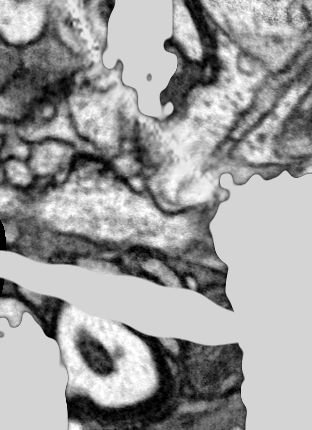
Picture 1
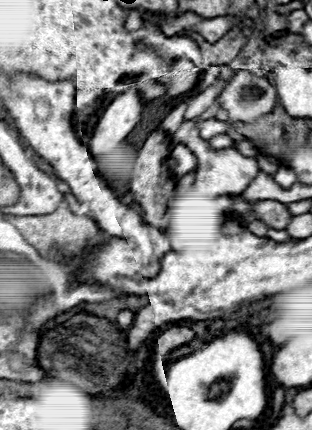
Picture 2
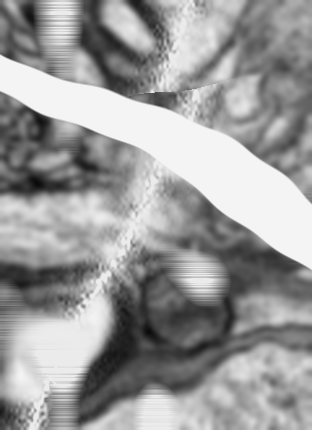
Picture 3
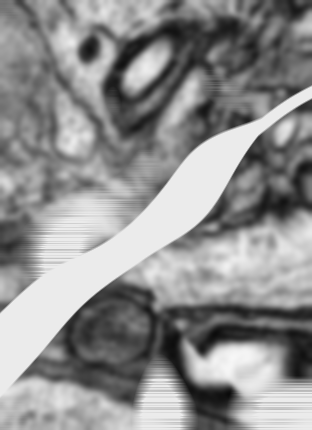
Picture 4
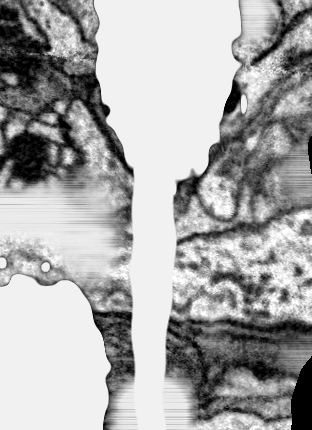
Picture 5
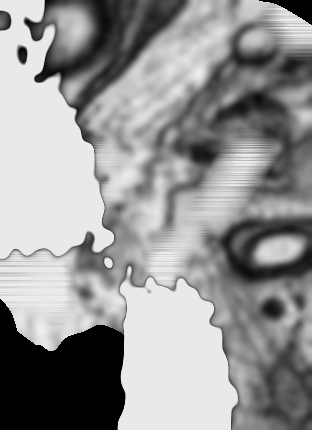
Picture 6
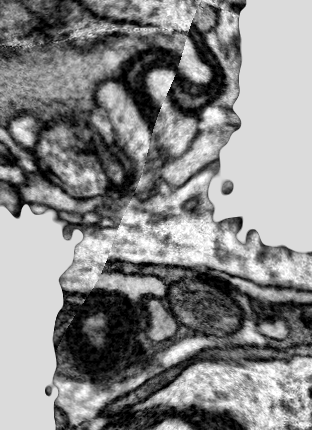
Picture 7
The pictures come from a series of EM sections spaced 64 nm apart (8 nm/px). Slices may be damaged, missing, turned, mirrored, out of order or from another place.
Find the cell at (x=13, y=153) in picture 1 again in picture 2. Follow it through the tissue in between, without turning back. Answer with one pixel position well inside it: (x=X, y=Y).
(x=302, y=207)

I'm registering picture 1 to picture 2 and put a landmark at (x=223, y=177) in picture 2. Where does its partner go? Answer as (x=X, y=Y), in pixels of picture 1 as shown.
(x=91, y=122)

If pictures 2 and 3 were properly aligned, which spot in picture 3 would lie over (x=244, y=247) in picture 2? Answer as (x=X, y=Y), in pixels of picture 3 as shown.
(x=14, y=203)

